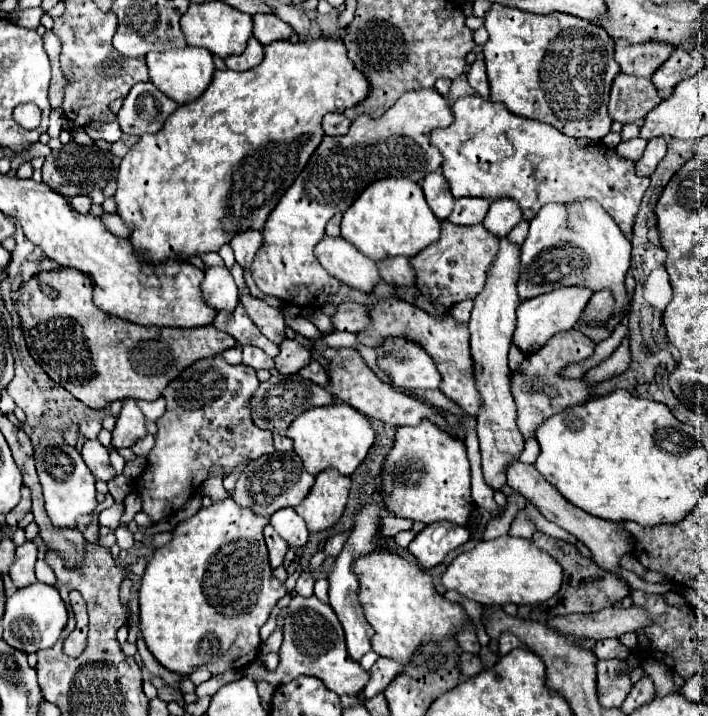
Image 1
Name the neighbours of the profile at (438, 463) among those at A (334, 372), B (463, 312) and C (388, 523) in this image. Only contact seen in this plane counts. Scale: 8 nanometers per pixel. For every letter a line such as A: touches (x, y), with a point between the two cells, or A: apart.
A: touches (431, 421)
B: apart
C: touches (399, 516)

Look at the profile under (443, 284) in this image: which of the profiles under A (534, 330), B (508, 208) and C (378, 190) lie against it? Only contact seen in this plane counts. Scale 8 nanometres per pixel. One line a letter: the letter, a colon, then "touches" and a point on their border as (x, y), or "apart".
A: apart
B: touches (489, 231)
C: touches (430, 243)

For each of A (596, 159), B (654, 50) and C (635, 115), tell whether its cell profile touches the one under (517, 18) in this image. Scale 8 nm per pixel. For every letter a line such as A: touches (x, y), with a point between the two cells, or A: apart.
A: touches (542, 122)
B: touches (615, 59)
C: touches (608, 97)

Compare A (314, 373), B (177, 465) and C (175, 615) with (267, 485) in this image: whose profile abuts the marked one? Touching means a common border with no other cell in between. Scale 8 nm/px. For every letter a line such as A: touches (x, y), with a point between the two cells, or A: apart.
A: apart
B: touches (262, 455)
C: touches (247, 507)

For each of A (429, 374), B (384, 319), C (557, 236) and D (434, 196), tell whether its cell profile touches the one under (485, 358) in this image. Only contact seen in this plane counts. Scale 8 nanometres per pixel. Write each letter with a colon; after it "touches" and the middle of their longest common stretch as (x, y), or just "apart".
A: apart
B: touches (472, 370)
C: touches (518, 274)
D: apart

